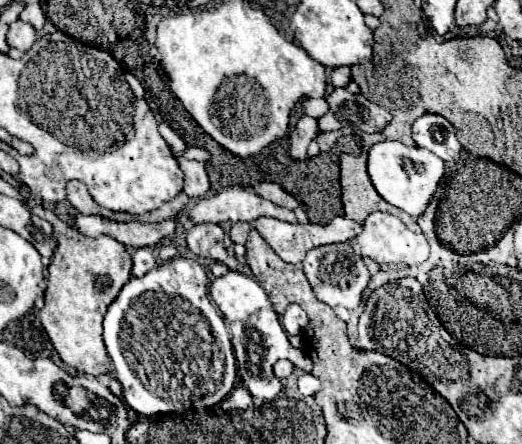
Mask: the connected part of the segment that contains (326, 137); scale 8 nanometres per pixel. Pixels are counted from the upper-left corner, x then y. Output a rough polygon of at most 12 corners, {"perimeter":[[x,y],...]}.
{"perimeter":[[353,128],[321,132],[315,140],[319,148],[331,148],[335,140],[354,134]]}

